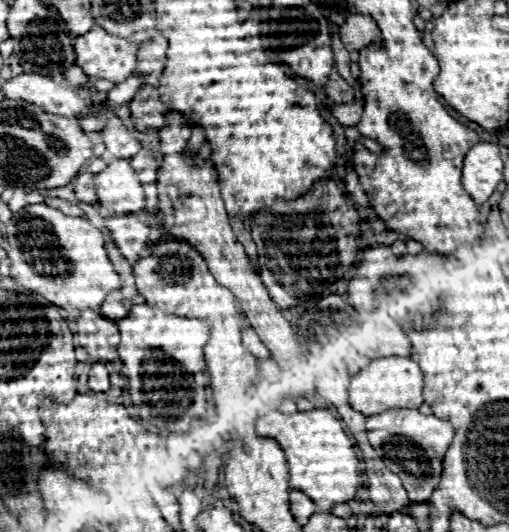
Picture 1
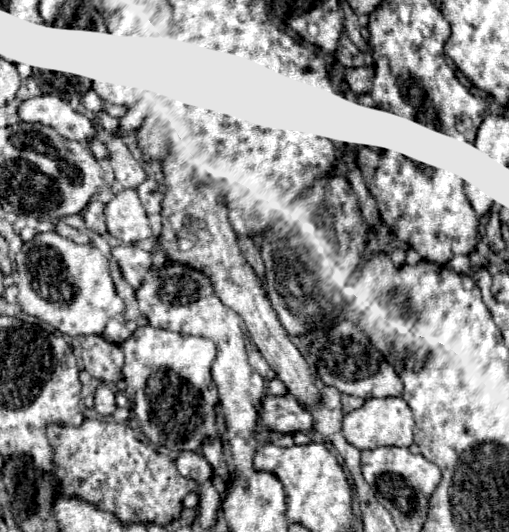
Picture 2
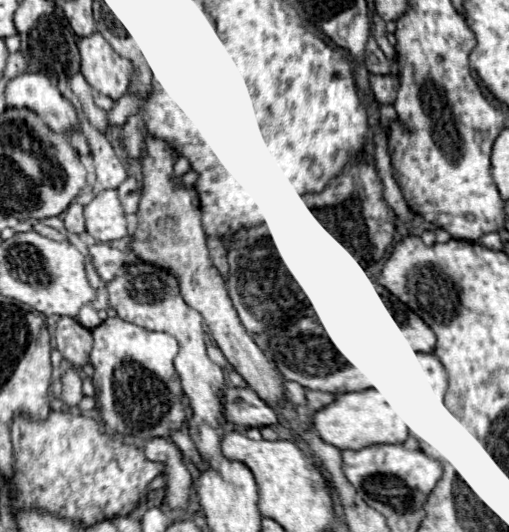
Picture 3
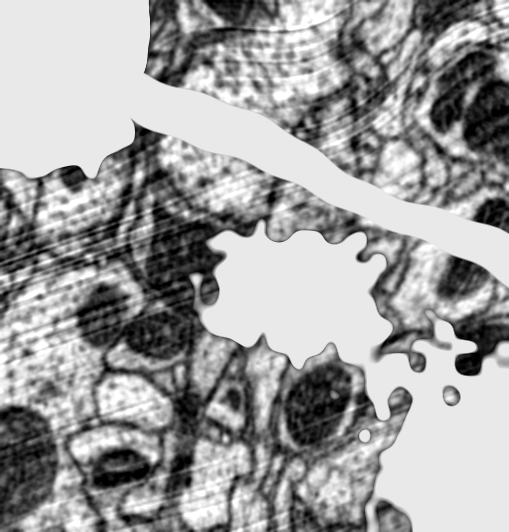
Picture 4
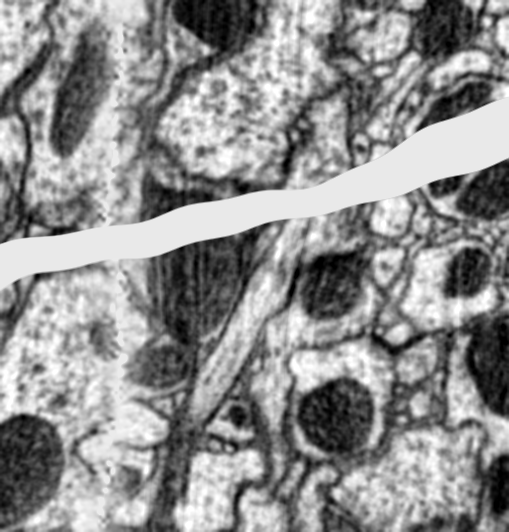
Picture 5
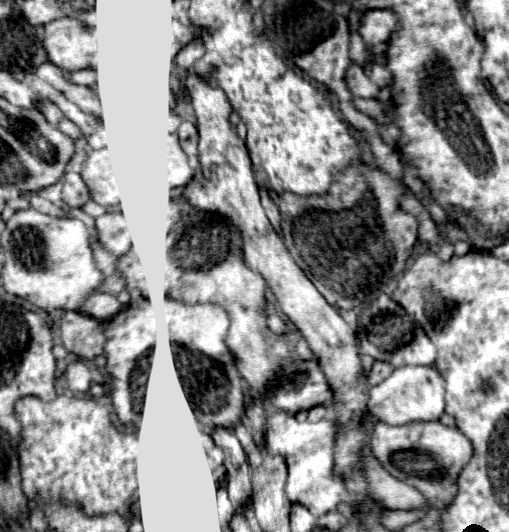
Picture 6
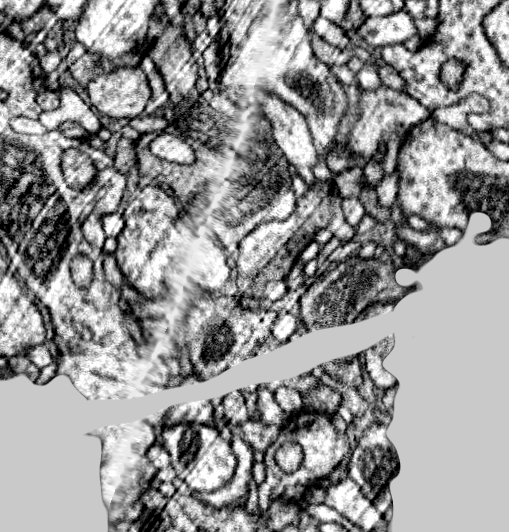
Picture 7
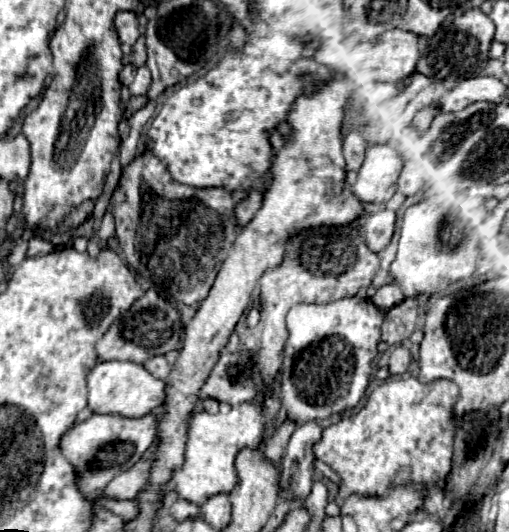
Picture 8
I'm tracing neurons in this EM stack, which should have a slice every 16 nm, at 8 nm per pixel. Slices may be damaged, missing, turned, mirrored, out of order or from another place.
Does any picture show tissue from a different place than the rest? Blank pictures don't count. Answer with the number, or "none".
7

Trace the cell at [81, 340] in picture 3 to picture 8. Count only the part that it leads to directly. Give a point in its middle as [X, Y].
[398, 324]

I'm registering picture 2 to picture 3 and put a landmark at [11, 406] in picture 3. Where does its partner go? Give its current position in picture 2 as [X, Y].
[43, 416]

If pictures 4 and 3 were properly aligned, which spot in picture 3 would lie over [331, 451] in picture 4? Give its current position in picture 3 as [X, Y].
[118, 442]

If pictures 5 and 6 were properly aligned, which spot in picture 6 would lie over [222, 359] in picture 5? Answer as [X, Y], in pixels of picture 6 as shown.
[325, 321]

